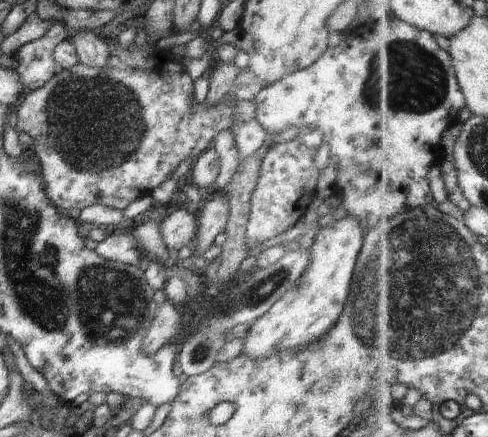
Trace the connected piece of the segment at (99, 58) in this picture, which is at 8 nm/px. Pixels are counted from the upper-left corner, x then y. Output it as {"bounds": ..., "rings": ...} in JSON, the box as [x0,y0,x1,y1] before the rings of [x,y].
{"bounds":[66,30,110,68],"rings":[[[78,30],[66,39],[76,52],[78,62],[90,68],[104,68],[108,64],[110,41],[100,40],[93,31]]]}

